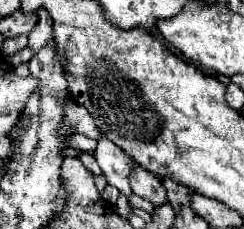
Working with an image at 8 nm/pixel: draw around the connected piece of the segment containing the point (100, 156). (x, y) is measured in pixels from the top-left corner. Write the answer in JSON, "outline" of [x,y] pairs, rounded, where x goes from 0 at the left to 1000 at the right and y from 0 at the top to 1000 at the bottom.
{"outline":[[[410,603],[402,646],[385,664],[393,707],[418,734],[418,760],[434,769],[443,803],[475,812],[508,856],[541,856],[541,821],[525,803],[525,742],[541,742],[541,690],[525,690],[525,672],[508,672],[508,655],[492,655],[459,611],[443,603]]]}

